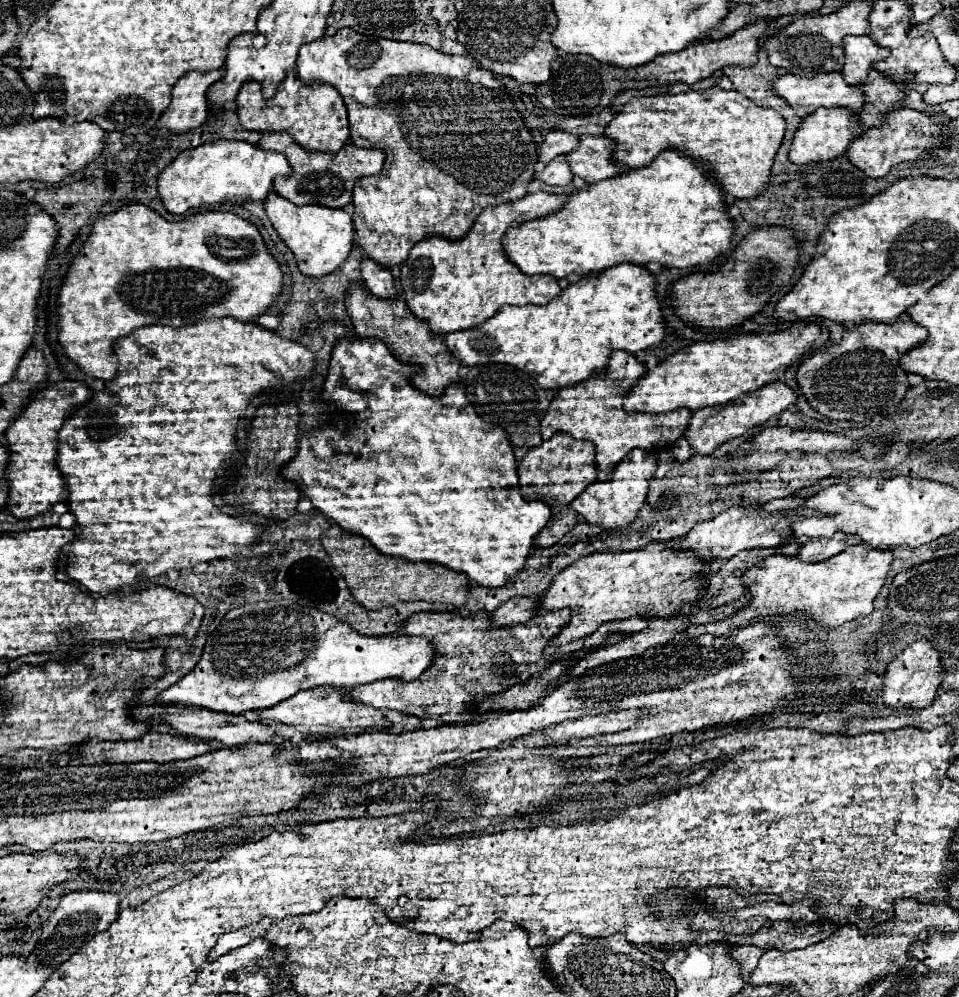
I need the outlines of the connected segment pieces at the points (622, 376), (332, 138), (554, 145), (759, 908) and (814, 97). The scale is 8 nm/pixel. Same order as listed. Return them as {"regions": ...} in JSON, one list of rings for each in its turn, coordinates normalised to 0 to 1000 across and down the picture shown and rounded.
{"regions":[[[[640,351],[634,363],[634,369],[626,377],[617,377],[611,383],[601,387],[592,387],[580,393],[567,421],[563,423],[565,439],[571,441],[580,433],[590,433],[605,441],[617,441],[621,445],[621,467],[628,473],[638,473],[638,469],[653,459],[653,455],[661,449],[669,449],[676,453],[688,453],[703,447],[707,439],[711,439],[713,429],[719,421],[719,411],[701,411],[694,415],[667,415],[653,413],[649,409],[653,395],[657,389],[676,373],[676,369],[665,363],[661,355],[651,351]]],[[[300,72],[298,80],[292,84],[290,92],[282,98],[275,100],[271,94],[271,86],[267,82],[257,82],[246,98],[248,104],[248,118],[250,124],[257,130],[267,130],[267,132],[300,132],[309,144],[313,144],[319,150],[334,150],[334,152],[344,152],[348,154],[350,150],[355,150],[357,146],[361,146],[365,142],[365,128],[363,128],[363,116],[361,116],[361,106],[357,96],[350,92],[350,88],[342,86],[342,84],[313,84],[309,72]]],[[[578,130],[569,136],[565,148],[563,148],[563,160],[565,162],[574,162],[578,160],[580,156],[584,154],[592,154],[596,152],[596,148],[601,148],[601,144],[605,144],[605,136],[596,134],[596,132],[584,132],[584,130]]],[[[797,905],[788,907],[784,911],[778,911],[774,915],[774,923],[780,923],[784,919],[797,919],[803,925],[805,923],[824,923],[824,909],[822,907],[807,907],[807,905]]],[[[878,72],[849,74],[847,78],[834,78],[830,74],[818,74],[809,80],[807,90],[820,98],[830,110],[855,108],[855,106],[878,106],[884,110],[899,110],[901,92],[895,86],[880,82]]]]}

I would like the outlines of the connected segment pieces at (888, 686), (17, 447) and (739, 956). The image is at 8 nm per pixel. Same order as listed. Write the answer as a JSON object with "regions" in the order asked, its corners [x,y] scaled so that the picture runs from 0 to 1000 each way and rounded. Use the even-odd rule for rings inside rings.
{"regions":[[[[955,642],[941,656],[936,656],[922,676],[920,702],[928,712],[961,712],[970,708],[976,700],[976,690],[980,686],[980,656],[968,642]]],[[[65,381],[56,387],[48,387],[35,395],[23,415],[6,431],[10,445],[10,465],[6,477],[13,485],[6,512],[17,520],[33,520],[52,512],[60,504],[69,504],[71,487],[58,465],[60,457],[60,431],[75,417],[75,413],[96,399],[96,391],[81,381]]],[[[770,949],[767,953],[763,953],[763,959],[772,965],[772,969],[774,969],[774,979],[776,979],[776,983],[780,983],[780,977],[788,971],[788,967],[790,967],[790,961],[795,959],[795,951],[790,951],[790,949]]]]}

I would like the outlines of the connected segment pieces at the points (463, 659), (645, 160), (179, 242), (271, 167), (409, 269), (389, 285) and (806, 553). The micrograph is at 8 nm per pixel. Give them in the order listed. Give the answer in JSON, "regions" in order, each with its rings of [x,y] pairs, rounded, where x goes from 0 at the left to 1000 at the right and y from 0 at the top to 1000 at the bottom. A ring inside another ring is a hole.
{"regions":[[[[592,610],[578,612],[567,618],[559,616],[548,626],[523,628],[513,636],[509,634],[513,624],[507,614],[498,614],[490,620],[473,614],[438,614],[417,626],[417,632],[423,638],[440,638],[453,648],[453,662],[440,680],[432,684],[403,680],[371,688],[363,692],[363,698],[390,710],[405,710],[419,716],[432,716],[436,720],[443,718],[462,722],[463,718],[470,718],[473,726],[486,725],[494,721],[494,702],[501,698],[526,694],[532,688],[546,686],[553,678],[569,672],[574,662],[565,658],[565,652],[571,648],[571,642],[586,632],[592,620]]],[[[749,86],[732,92],[659,98],[632,128],[632,136],[644,142],[642,160],[655,169],[672,169],[688,152],[703,148],[742,164],[745,179],[765,199],[786,199],[797,191],[818,132],[820,120],[809,110],[792,108],[776,100],[772,92]]],[[[133,205],[100,221],[86,255],[71,271],[60,297],[63,345],[71,359],[90,375],[117,381],[123,373],[119,345],[125,337],[156,325],[194,327],[236,317],[261,323],[288,303],[294,293],[294,283],[294,269],[263,223],[240,213],[211,213],[186,223],[175,223],[150,205]]],[[[225,140],[206,148],[190,152],[165,177],[165,195],[179,215],[192,215],[198,209],[223,205],[257,205],[263,201],[277,201],[290,177],[300,179],[304,166],[292,152],[271,150],[261,142]]],[[[557,193],[538,203],[507,209],[494,229],[478,243],[469,243],[459,237],[444,239],[430,249],[423,263],[417,267],[417,287],[423,297],[423,305],[434,319],[442,319],[450,335],[467,335],[488,331],[511,317],[515,317],[528,305],[571,305],[584,297],[586,289],[580,279],[563,275],[551,277],[528,257],[523,239],[530,229],[544,227],[557,219],[574,217],[588,207],[590,199],[574,193]]],[[[382,259],[377,263],[377,279],[380,279],[384,291],[392,299],[396,299],[396,301],[413,301],[415,293],[413,293],[411,279],[409,279],[405,269],[398,269],[392,263],[388,263],[386,259]]],[[[872,534],[872,538],[868,538],[868,540],[851,540],[851,542],[843,542],[840,548],[836,546],[832,560],[838,564],[857,564],[888,546],[897,546],[897,540],[895,538],[878,538],[876,534]]]]}

